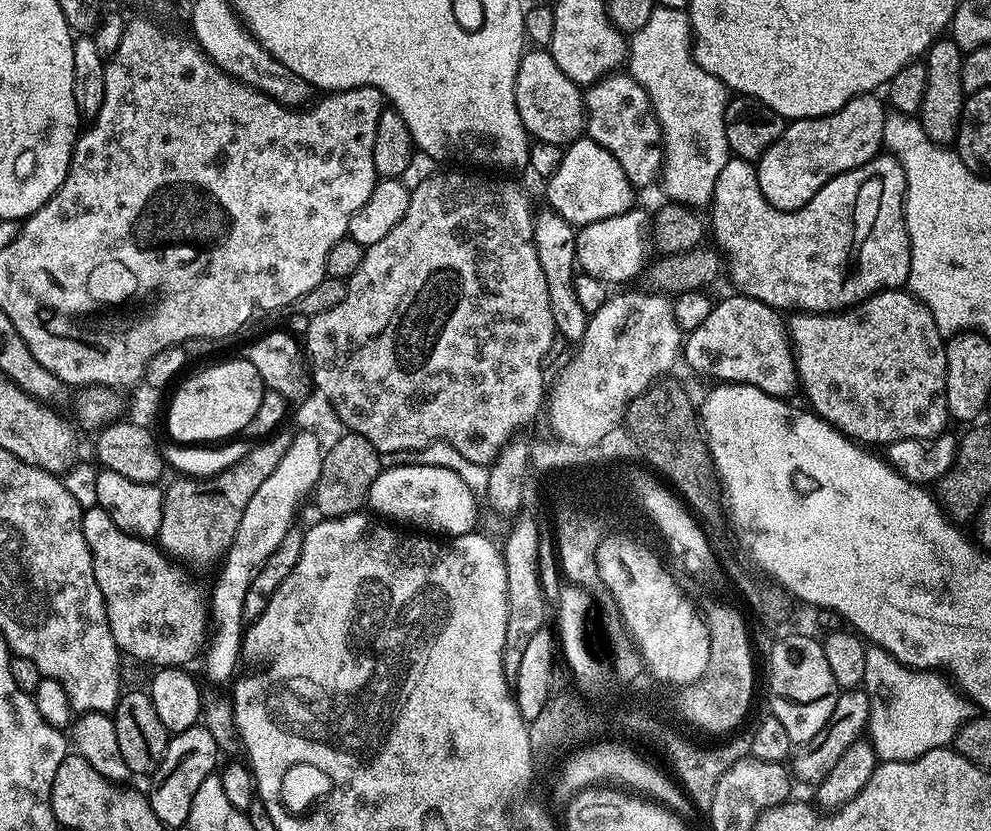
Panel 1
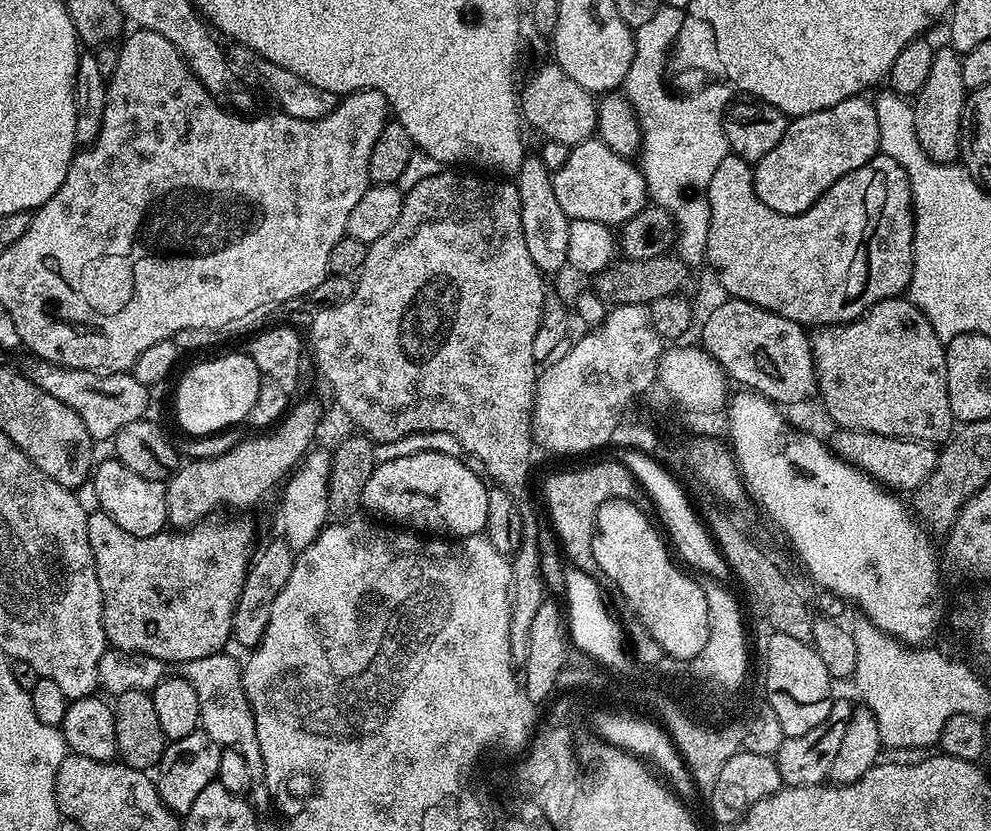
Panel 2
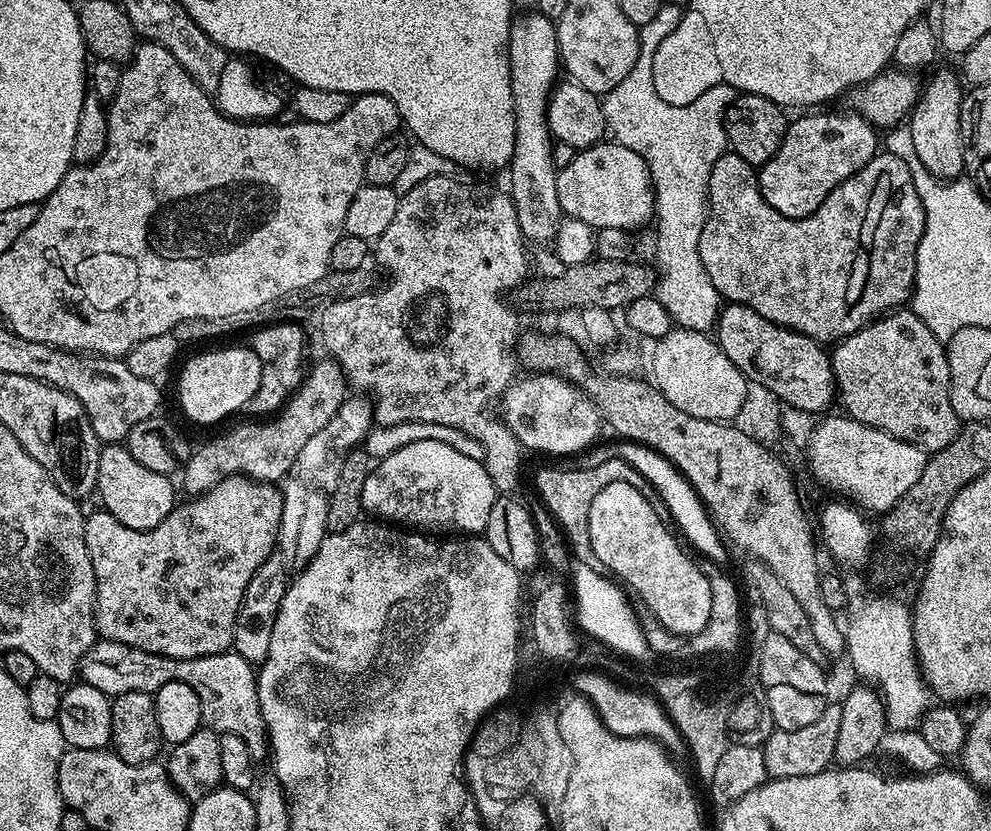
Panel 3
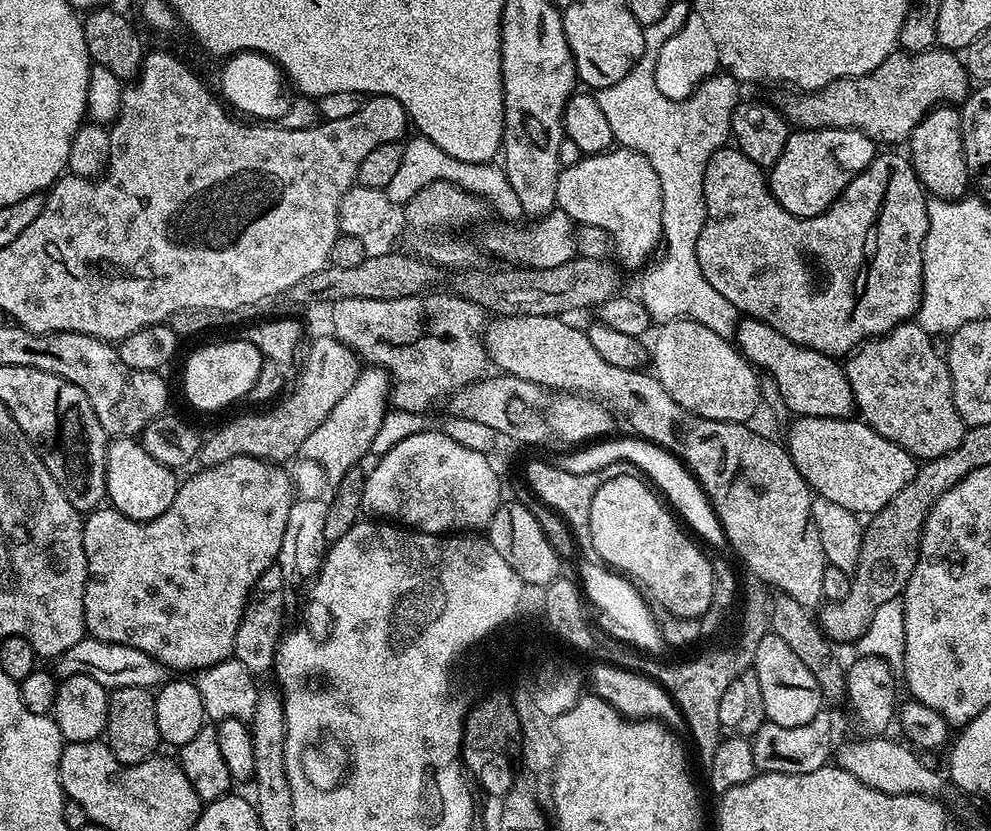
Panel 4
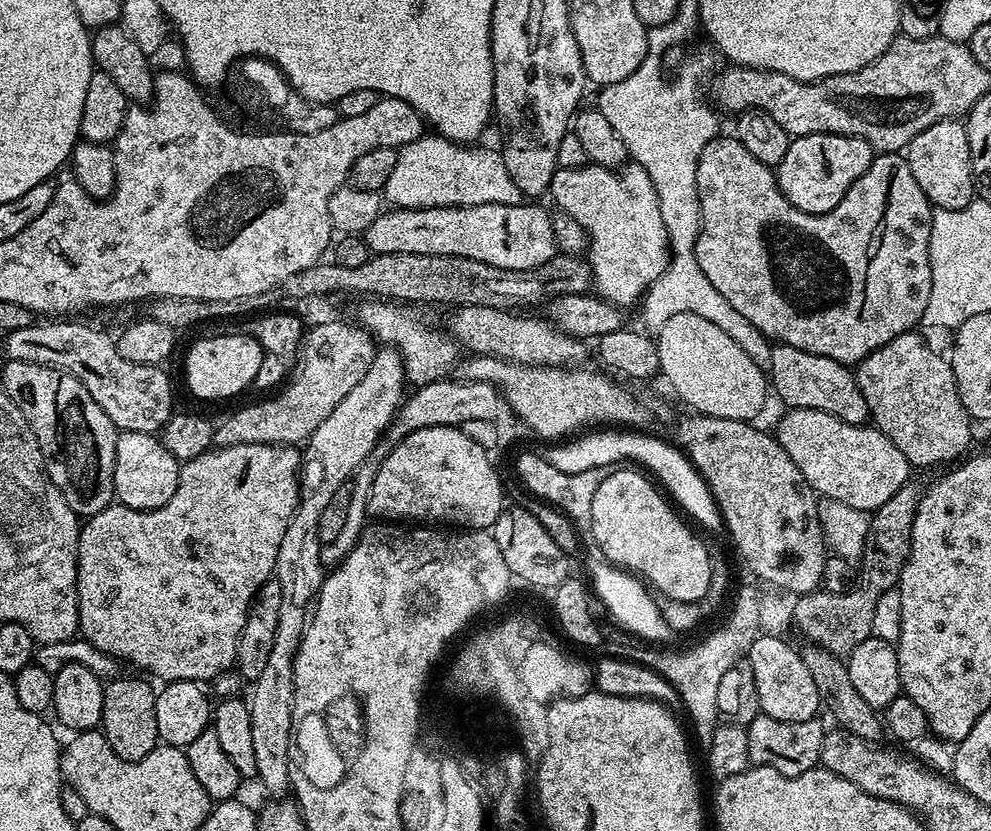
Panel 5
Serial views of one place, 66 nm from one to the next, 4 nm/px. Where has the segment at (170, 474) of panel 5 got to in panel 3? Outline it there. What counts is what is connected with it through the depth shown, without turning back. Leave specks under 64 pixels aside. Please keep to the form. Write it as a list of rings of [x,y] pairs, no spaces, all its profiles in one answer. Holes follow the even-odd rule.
[[[108,442],[100,449],[98,458],[98,482],[95,495],[100,496],[103,511],[109,512],[122,526],[130,526],[130,530],[150,530],[158,526],[171,514],[178,503],[176,488],[167,476],[158,474],[142,466],[130,454],[130,450],[120,442]]]

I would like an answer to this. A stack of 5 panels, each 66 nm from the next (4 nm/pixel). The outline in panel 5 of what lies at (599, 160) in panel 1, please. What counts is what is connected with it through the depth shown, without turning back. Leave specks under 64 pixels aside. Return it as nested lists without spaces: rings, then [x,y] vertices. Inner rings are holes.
[[[635,162],[619,170],[593,163],[583,168],[557,167],[556,173],[552,175],[550,196],[556,199],[556,208],[560,212],[570,215],[578,225],[585,228],[588,236],[586,259],[588,267],[592,269],[595,295],[621,310],[627,309],[627,304],[635,300],[637,303],[649,286],[663,274],[670,259],[666,222],[662,222],[662,210],[658,210],[658,194],[650,182],[650,174],[646,174],[646,170]]]

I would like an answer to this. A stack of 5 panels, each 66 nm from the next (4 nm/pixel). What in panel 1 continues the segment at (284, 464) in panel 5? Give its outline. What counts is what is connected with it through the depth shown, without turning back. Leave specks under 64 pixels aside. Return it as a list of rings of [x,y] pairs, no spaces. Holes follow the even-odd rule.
[[[98,506],[85,507],[80,517],[82,534],[94,562],[94,578],[102,590],[106,614],[110,622],[110,634],[125,657],[145,660],[160,668],[178,668],[191,665],[191,660],[205,651],[210,639],[210,600],[204,592],[186,576],[185,569],[173,562],[155,543],[140,540],[126,534],[110,522],[110,514]]]

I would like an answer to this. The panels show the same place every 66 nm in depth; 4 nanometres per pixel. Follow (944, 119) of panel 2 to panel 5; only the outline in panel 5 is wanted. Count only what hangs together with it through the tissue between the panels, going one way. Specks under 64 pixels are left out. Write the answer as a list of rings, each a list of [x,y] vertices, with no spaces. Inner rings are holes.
[[[959,119],[939,120],[922,130],[908,143],[906,159],[910,174],[914,174],[922,194],[936,208],[958,210],[971,204],[974,199],[974,177],[970,162],[970,142]]]

